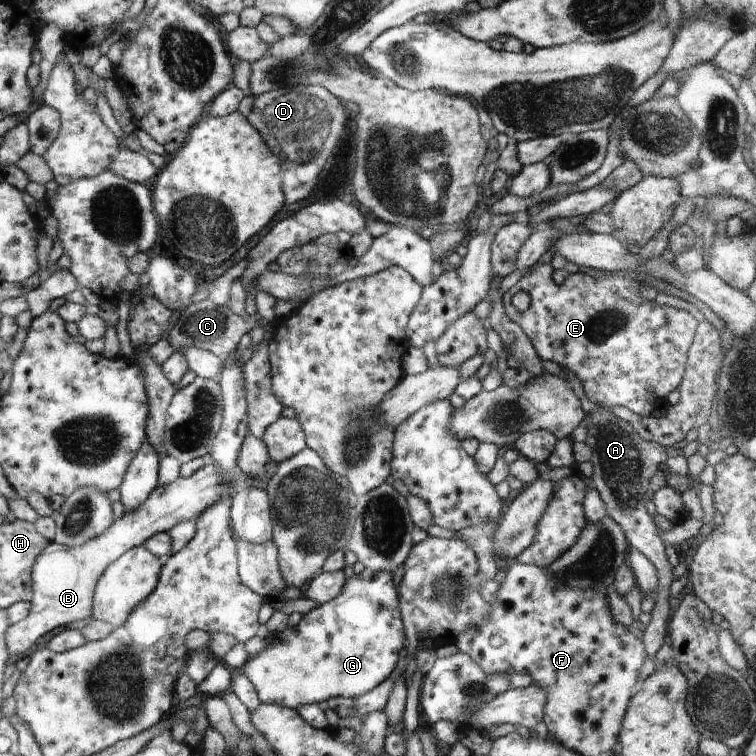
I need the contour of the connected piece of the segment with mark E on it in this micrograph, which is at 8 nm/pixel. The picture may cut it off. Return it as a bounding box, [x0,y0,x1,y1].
[503,263,698,417]

